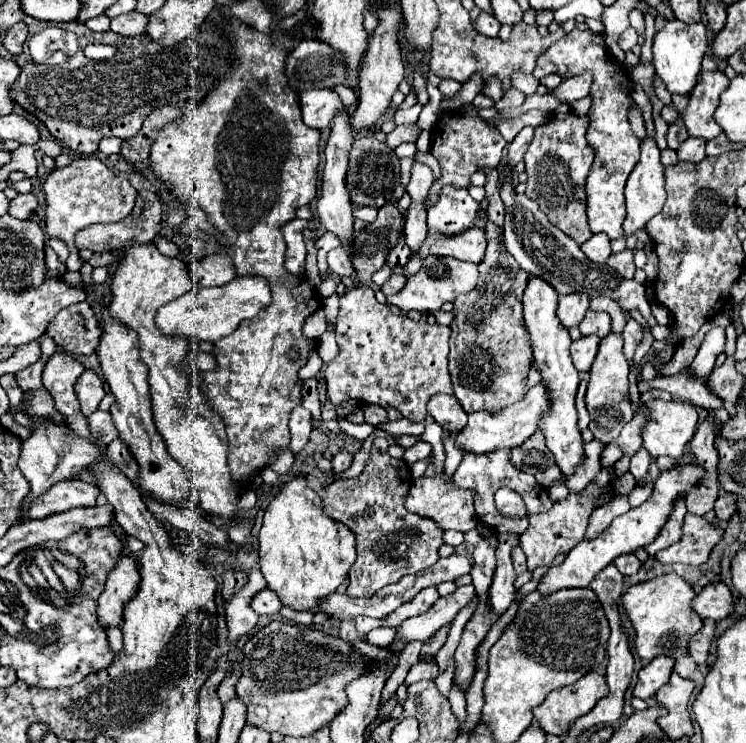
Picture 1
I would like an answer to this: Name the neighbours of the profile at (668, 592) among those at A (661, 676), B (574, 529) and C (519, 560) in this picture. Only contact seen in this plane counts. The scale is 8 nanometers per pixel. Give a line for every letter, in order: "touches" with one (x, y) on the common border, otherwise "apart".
A: touches (662, 655)
B: apart
C: apart

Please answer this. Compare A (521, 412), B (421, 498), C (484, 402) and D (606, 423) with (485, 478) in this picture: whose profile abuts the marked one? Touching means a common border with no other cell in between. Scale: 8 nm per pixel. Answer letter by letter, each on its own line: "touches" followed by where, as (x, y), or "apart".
A: touches (487, 452)
B: touches (472, 497)
C: apart
D: apart

